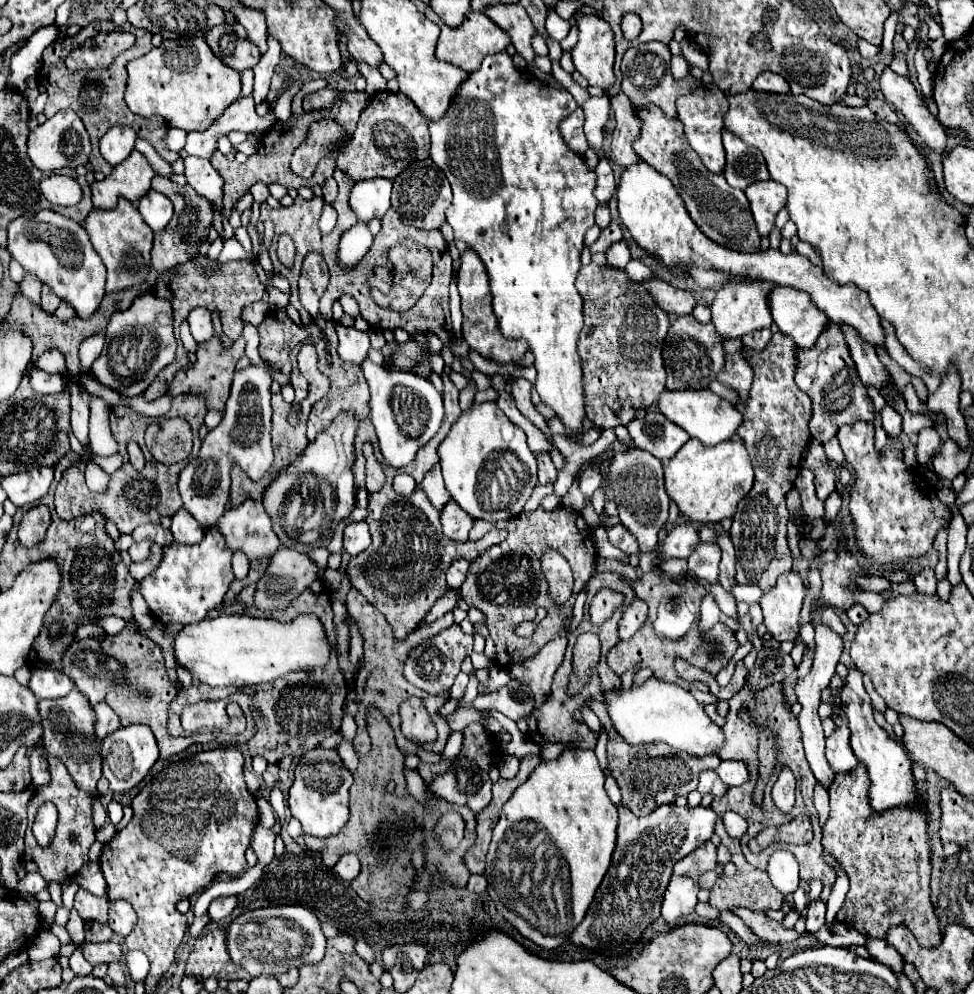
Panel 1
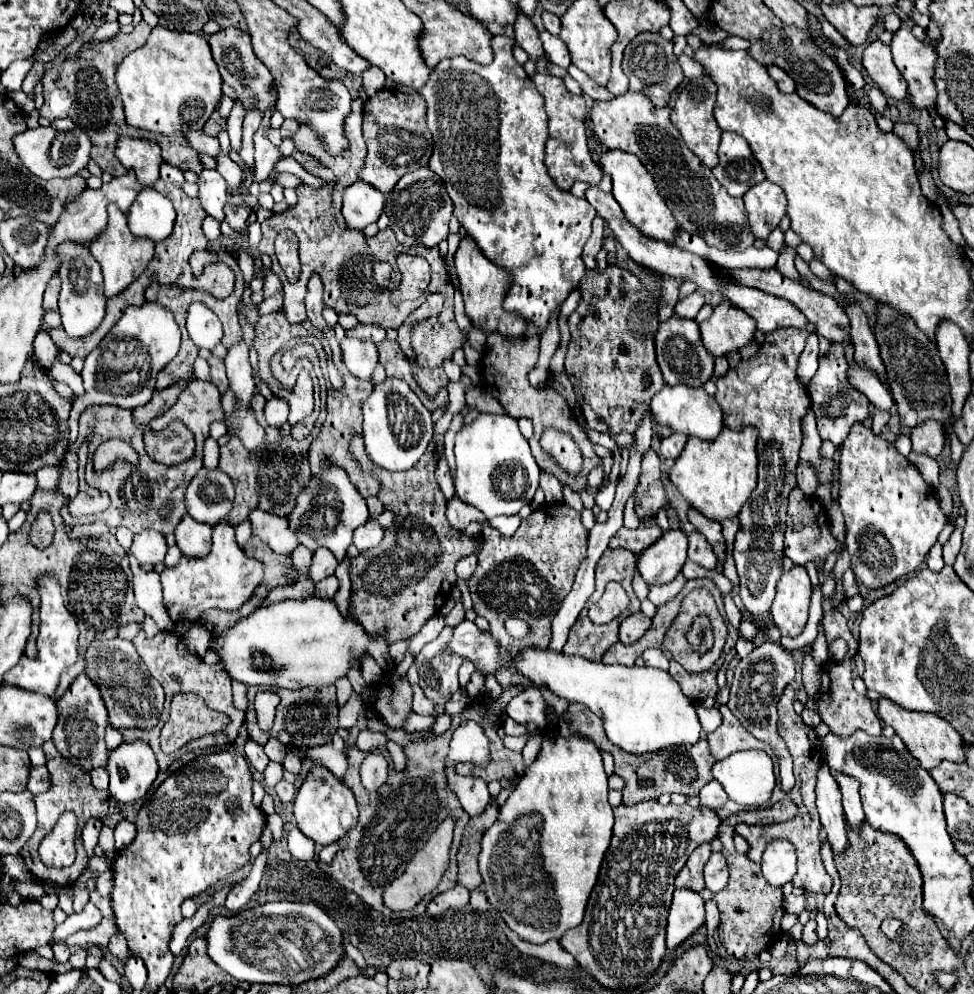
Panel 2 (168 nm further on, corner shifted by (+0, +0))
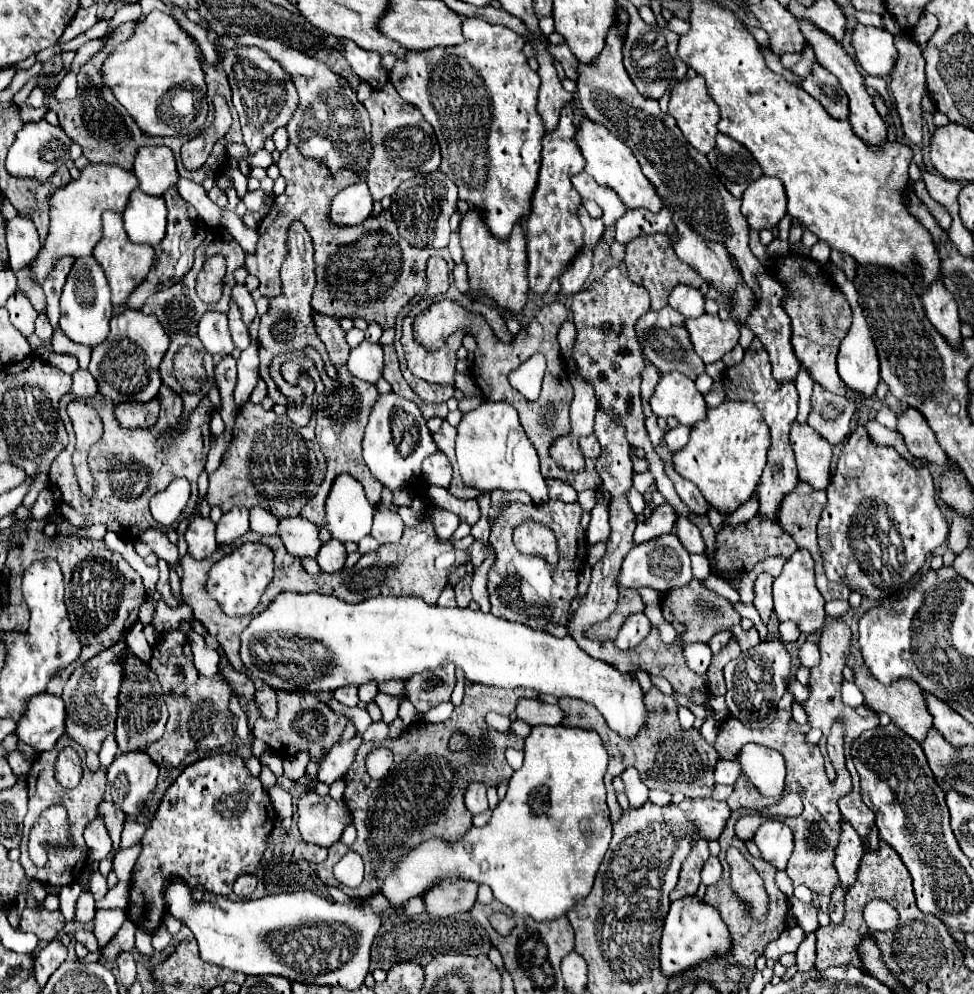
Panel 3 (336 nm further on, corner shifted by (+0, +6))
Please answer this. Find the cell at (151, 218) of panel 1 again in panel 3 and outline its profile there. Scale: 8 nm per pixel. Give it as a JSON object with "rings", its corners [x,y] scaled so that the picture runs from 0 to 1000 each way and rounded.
{"rings":[[[138,190],[125,220],[131,240],[138,244],[152,244],[158,248],[170,236],[170,204],[166,198],[156,198]]]}

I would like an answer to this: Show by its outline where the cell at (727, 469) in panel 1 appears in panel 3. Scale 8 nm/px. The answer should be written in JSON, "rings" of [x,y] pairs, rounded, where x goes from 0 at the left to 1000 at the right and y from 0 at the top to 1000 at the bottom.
{"rings":[[[745,401],[737,409],[727,411],[723,424],[710,430],[706,448],[692,456],[690,466],[700,480],[715,486],[731,510],[739,516],[752,516],[772,500],[786,468],[789,448],[789,428],[784,428],[776,407]]]}

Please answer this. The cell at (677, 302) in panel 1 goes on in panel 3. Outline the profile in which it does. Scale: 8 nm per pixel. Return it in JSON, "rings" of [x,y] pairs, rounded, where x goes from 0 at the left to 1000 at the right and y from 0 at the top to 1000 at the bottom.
{"rings":[[[696,287],[688,295],[688,309],[700,315],[702,319],[719,319],[723,317],[723,299],[717,291],[706,287]]]}

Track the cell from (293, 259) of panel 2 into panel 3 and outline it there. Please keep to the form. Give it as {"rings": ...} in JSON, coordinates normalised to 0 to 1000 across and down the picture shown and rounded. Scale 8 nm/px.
{"rings":[[[304,222],[304,224],[300,224],[300,228],[296,232],[296,257],[294,257],[294,263],[290,267],[290,297],[277,301],[277,311],[267,321],[267,339],[265,339],[265,345],[269,343],[267,345],[267,379],[275,387],[275,399],[279,399],[283,405],[290,405],[290,407],[296,407],[296,401],[285,393],[285,389],[279,383],[277,375],[271,377],[271,373],[277,371],[277,365],[279,365],[279,361],[283,357],[310,353],[314,349],[322,349],[322,351],[326,351],[326,355],[333,361],[335,375],[341,381],[347,379],[343,367],[337,361],[333,345],[326,341],[326,337],[322,333],[320,309],[318,309],[318,299],[320,299],[322,287],[324,287],[324,277],[322,277],[322,248],[320,248],[320,240],[316,238],[316,232],[312,230],[312,226],[308,222]]]}

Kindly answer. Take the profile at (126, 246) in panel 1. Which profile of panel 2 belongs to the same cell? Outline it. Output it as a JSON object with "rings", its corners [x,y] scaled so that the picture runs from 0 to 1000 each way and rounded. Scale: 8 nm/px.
{"rings":[[[111,206],[111,216],[113,216],[111,228],[103,238],[92,242],[92,255],[105,267],[107,297],[117,299],[146,277],[146,273],[158,259],[158,244],[154,240],[140,240],[140,236],[136,236],[136,232],[131,232],[129,216],[125,212],[121,212],[119,206]]]}

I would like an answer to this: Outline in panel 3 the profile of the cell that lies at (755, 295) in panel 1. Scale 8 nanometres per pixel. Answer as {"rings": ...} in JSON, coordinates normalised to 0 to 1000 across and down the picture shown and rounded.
{"rings":[[[721,317],[715,321],[704,321],[704,331],[713,353],[727,367],[741,361],[758,345],[760,333],[754,323],[739,323],[737,317]]]}

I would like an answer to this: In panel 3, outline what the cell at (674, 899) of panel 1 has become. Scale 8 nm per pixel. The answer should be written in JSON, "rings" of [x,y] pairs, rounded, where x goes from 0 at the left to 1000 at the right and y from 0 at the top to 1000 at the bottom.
{"rings":[[[702,902],[688,910],[678,945],[678,977],[682,979],[682,983],[702,981],[704,977],[733,965],[747,967],[749,961],[752,961],[752,943],[739,919],[731,910],[723,908],[717,902]]]}

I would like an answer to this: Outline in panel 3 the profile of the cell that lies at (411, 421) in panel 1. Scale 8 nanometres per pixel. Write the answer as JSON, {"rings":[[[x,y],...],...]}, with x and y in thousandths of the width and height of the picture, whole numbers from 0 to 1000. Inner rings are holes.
{"rings":[[[398,395],[398,397],[390,397],[390,401],[386,403],[382,415],[380,415],[380,424],[376,428],[376,436],[374,436],[374,444],[372,444],[372,460],[378,468],[378,472],[382,474],[382,478],[398,492],[409,492],[413,488],[417,488],[421,482],[429,480],[433,474],[433,464],[435,460],[448,456],[448,446],[444,444],[444,438],[437,430],[437,424],[431,415],[431,411],[407,397],[407,395]],[[402,428],[417,428],[417,436],[413,436],[413,440],[409,442],[402,434]],[[425,428],[425,430],[421,430]],[[413,444],[413,446],[407,446]],[[417,446],[417,448],[415,448]]]}

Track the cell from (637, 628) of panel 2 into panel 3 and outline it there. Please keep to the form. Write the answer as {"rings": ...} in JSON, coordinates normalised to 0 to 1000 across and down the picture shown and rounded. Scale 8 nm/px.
{"rings":[[[661,617],[647,619],[641,625],[641,629],[639,629],[637,637],[634,637],[632,651],[639,653],[639,655],[651,653],[653,649],[657,649],[663,643],[663,639],[667,637],[667,633],[669,633],[669,629],[667,629],[667,625],[665,625],[665,621]]]}

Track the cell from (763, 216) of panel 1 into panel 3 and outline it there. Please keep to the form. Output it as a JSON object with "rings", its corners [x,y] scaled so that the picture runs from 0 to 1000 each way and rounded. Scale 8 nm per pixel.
{"rings":[[[780,178],[762,198],[762,216],[770,230],[793,230],[807,216],[807,194],[801,180]]]}

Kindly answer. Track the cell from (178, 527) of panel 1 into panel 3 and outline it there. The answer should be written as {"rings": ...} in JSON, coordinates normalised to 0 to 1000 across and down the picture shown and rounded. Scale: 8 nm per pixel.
{"rings":[[[211,520],[199,522],[191,532],[191,544],[193,544],[193,556],[199,562],[211,562],[222,554],[222,542],[220,542],[220,526]]]}

